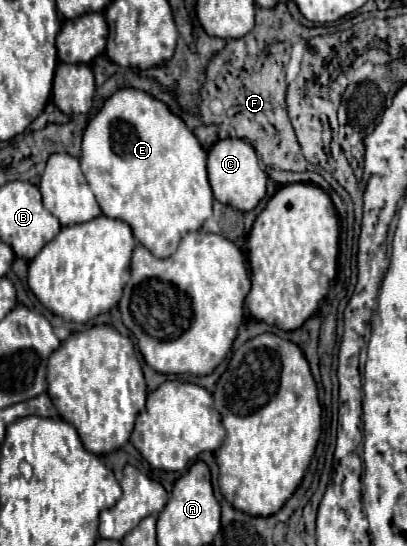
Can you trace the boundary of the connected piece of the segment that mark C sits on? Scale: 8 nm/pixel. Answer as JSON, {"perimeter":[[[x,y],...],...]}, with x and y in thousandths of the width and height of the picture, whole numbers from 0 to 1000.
{"perimeter":[[[592,253],[538,256],[514,275],[509,315],[514,315],[514,333],[518,333],[528,366],[548,366],[548,374],[568,374],[568,377],[587,381],[592,388],[622,385],[651,359],[656,315],[636,293],[627,271],[607,256],[592,256]]]}

